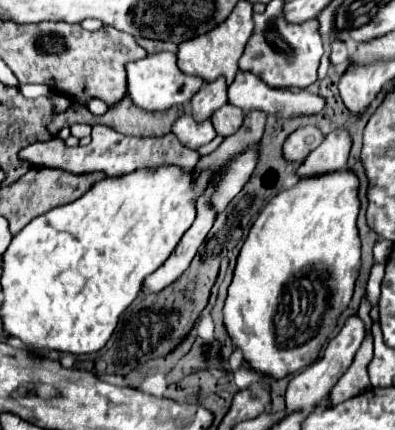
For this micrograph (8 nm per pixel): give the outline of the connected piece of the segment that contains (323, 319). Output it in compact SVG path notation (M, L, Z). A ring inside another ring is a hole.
M335 170L323 176L301 178L291 190L277 194L259 214L239 252L229 296L225 300L225 326L233 344L257 372L273 378L295 374L317 360L339 316L347 310L361 268L361 240L357 216L361 210L359 178L353 170ZM295 278L313 278L319 286L287 286Z

